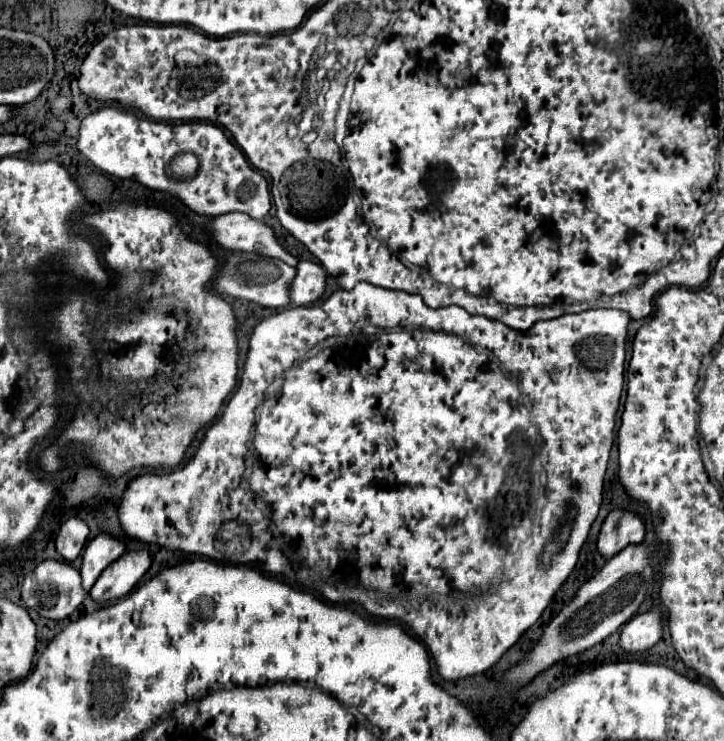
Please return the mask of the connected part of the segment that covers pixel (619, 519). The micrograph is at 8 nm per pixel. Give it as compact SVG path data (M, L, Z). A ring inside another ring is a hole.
M612 511L598 537L598 553L606 559L614 557L628 545L638 545L644 539L644 523L632 511Z

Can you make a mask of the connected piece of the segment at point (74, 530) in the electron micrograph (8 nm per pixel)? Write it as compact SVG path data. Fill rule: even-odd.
M68 519L58 535L56 535L56 551L66 559L66 561L74 561L80 551L84 549L84 543L88 539L88 525L82 521L82 519Z

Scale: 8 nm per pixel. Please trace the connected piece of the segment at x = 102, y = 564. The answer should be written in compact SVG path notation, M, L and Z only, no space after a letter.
M100 533L98 537L94 537L82 555L82 567L80 567L80 575L82 575L82 587L86 591L90 591L90 587L96 583L96 579L100 577L100 573L114 563L120 555L124 553L124 543L120 543L118 539Z

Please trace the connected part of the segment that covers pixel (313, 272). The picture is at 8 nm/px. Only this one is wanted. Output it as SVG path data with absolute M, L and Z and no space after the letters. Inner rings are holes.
M300 261L296 265L296 277L290 283L290 303L292 305L310 305L324 293L326 273L320 265L312 261Z

